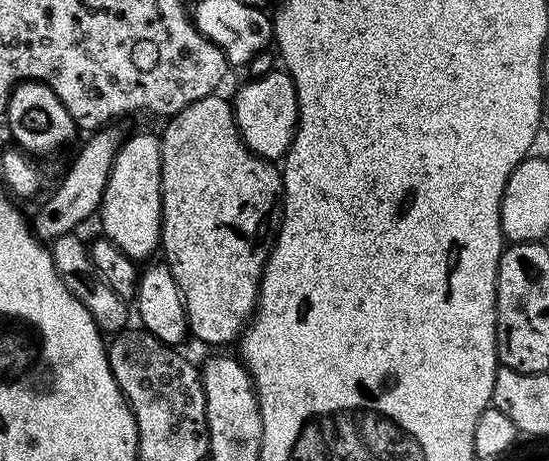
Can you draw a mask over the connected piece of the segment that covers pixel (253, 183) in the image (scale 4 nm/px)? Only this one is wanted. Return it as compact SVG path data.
M211 95L204 99L196 99L184 111L174 114L165 122L166 130L160 133L162 143L162 243L160 246L164 264L170 268L176 283L182 292L186 304L186 318L190 324L189 332L194 333L206 345L226 345L229 341L237 342L241 338L248 322L253 318L254 310L258 308L258 284L262 281L262 272L270 250L274 247L276 230L280 225L280 210L282 208L282 170L273 161L257 157L242 141L238 124L234 118L234 107L229 100L219 95Z

